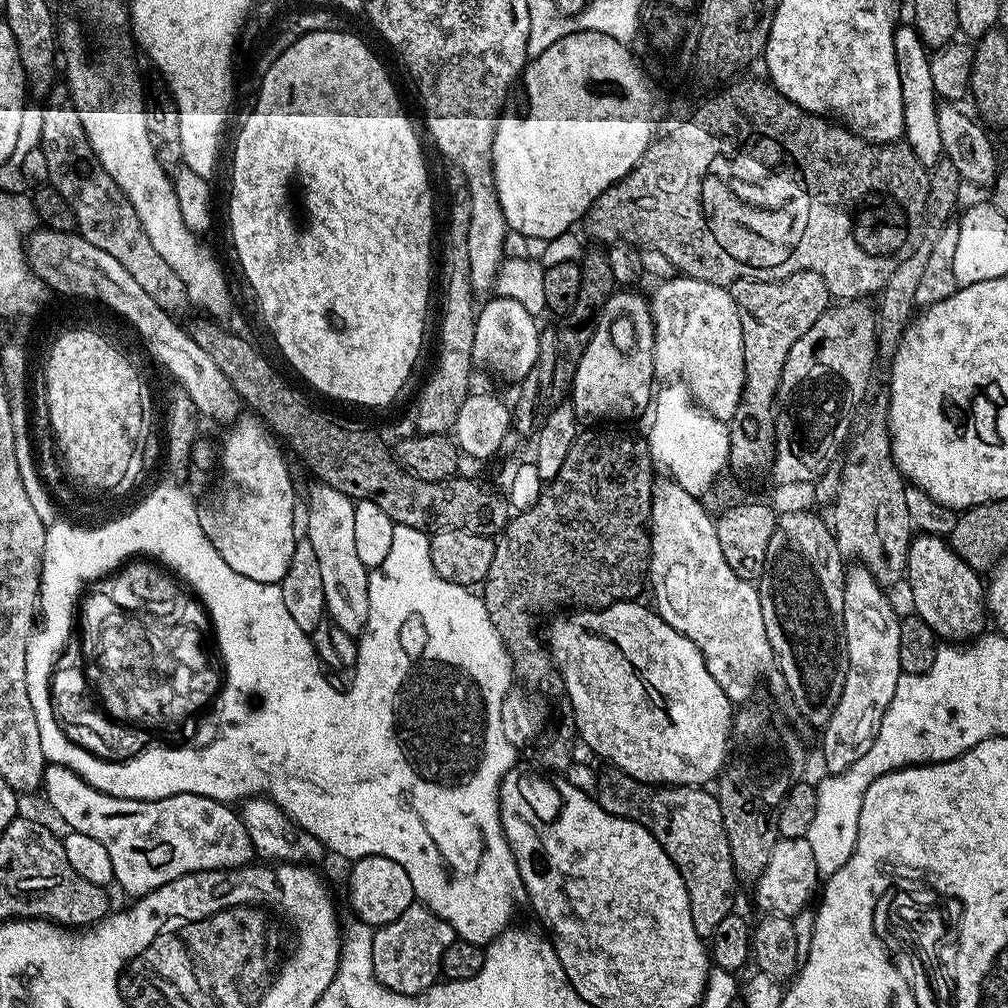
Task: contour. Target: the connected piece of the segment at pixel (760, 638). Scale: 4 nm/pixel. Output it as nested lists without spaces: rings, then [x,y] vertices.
[[[657,479],[652,485],[652,553],[648,555],[648,584],[650,596],[652,592],[656,599],[654,610],[667,624],[674,626],[678,634],[690,638],[690,642],[698,646],[706,668],[714,674],[718,686],[722,686],[729,700],[751,701],[760,675],[774,660],[772,647],[766,638],[766,622],[762,622],[761,589],[753,581],[743,580],[730,570],[730,562],[726,562],[726,554],[722,554],[722,542],[718,542],[716,520],[700,505],[701,501],[682,490],[676,480],[663,479]]]

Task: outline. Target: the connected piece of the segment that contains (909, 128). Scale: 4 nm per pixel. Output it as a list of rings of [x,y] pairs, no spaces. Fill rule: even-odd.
[[[901,23],[894,34],[894,58],[902,82],[903,139],[925,166],[935,166],[944,156],[942,134],[938,134],[938,97],[930,72],[930,52],[911,23]]]

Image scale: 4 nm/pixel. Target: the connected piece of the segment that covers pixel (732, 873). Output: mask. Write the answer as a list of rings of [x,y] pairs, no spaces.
[[[620,768],[605,769],[596,777],[595,800],[610,815],[638,822],[654,834],[686,882],[694,930],[702,937],[711,938],[722,918],[733,915],[732,899],[736,896],[738,881],[719,799],[700,786],[644,784]]]

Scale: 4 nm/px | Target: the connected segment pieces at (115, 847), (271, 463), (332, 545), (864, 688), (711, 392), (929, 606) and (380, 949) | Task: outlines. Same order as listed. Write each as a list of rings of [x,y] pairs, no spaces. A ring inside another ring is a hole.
[[[48,764],[44,769],[44,782],[42,785],[42,793],[48,799],[48,804],[65,820],[71,831],[78,834],[86,834],[89,838],[95,838],[97,842],[102,842],[102,846],[106,846],[106,850],[110,850],[110,862],[114,865],[114,881],[124,892],[129,892],[132,898],[145,896],[148,892],[158,890],[162,886],[169,884],[171,880],[182,878],[191,872],[209,872],[210,870],[218,870],[219,868],[243,868],[254,860],[254,849],[250,842],[250,834],[246,834],[246,826],[242,822],[239,811],[231,803],[223,800],[215,800],[214,798],[206,798],[202,794],[174,794],[170,798],[158,798],[157,800],[135,800],[134,798],[114,798],[110,794],[106,794],[102,790],[98,790],[94,786],[90,786],[81,776],[74,774],[74,770],[70,770],[61,764]]]
[[[244,414],[229,428],[232,429],[224,440],[224,448],[222,444],[218,452],[220,488],[214,489],[204,501],[199,501],[198,522],[202,526],[202,534],[210,538],[214,550],[222,554],[222,562],[226,562],[230,570],[242,574],[242,578],[254,578],[254,582],[279,584],[286,578],[286,570],[290,570],[290,558],[294,558],[298,539],[296,488],[292,485],[292,472],[288,469],[288,460],[279,448],[281,445],[277,437],[263,420],[252,414]]]
[[[323,482],[308,492],[312,505],[308,508],[308,532],[306,539],[314,546],[314,555],[318,558],[318,570],[322,570],[322,590],[324,606],[329,621],[333,620],[346,635],[359,637],[366,626],[370,614],[370,590],[368,573],[370,569],[358,558],[358,549],[354,542],[354,501],[342,490]]]
[[[852,566],[844,573],[844,633],[846,634],[846,686],[830,722],[822,729],[824,735],[824,764],[829,773],[835,774],[854,766],[878,734],[882,714],[894,698],[894,690],[901,676],[898,642],[901,617],[896,616],[882,585],[863,566]],[[856,567],[856,568],[852,568]]]
[[[677,274],[672,280],[665,280],[655,286],[656,293],[650,296],[650,307],[654,326],[652,361],[657,377],[679,378],[688,385],[693,400],[711,416],[725,422],[731,420],[734,410],[738,410],[746,378],[742,322],[731,291],[725,285],[702,282],[683,274]]]
[[[920,534],[913,539],[911,546],[908,547],[908,567],[906,569],[906,585],[912,591],[912,604],[915,615],[922,618],[922,622],[926,622],[926,626],[930,626],[936,632],[937,637],[944,642],[968,642],[973,638],[981,635],[985,631],[984,620],[986,624],[986,584],[982,579],[980,581],[981,573],[975,568],[971,568],[966,561],[964,561],[955,550],[952,549],[951,543],[943,536],[934,536],[931,534]]]
[[[413,902],[406,910],[402,910],[402,914],[398,914],[398,918],[394,918],[394,922],[379,925],[373,931],[374,974],[382,986],[398,994],[422,994],[441,979],[442,954],[446,954],[446,946],[453,944],[457,938],[450,922],[434,914],[428,905]]]

